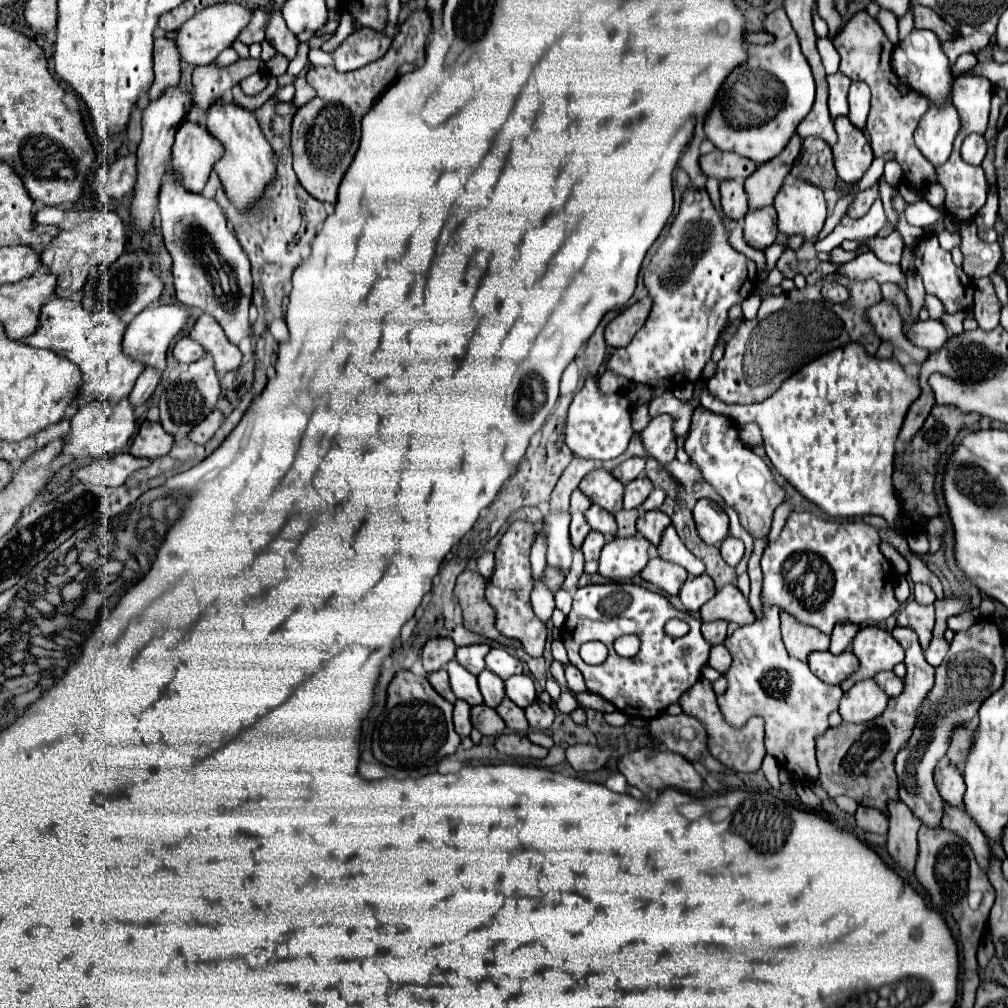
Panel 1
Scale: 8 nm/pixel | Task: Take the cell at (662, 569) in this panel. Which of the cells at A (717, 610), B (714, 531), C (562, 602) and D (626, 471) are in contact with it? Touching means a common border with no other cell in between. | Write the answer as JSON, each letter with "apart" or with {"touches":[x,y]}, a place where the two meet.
{"A":"apart","B":"apart","C":"apart","D":"apart"}

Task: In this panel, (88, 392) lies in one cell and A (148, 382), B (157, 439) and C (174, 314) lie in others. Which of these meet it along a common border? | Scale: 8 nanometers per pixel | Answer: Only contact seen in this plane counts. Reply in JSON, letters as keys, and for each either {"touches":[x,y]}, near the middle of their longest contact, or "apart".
{"A":{"touches":[135,381]},"B":"apart","C":{"touches":[127,353]}}

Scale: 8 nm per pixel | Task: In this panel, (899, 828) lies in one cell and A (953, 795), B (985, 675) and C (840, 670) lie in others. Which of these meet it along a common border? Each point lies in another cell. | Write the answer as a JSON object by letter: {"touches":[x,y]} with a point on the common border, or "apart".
{"A":"apart","B":{"touches":[911,810]},"C":"apart"}

